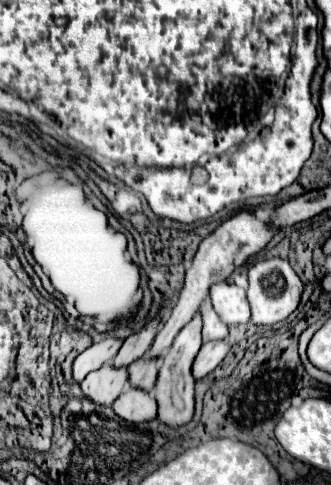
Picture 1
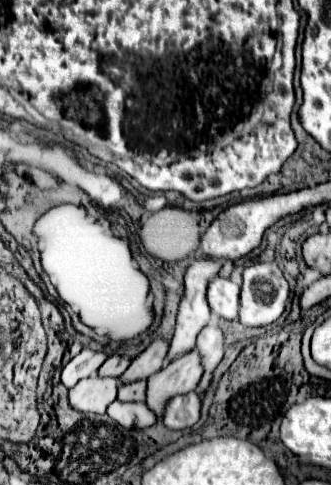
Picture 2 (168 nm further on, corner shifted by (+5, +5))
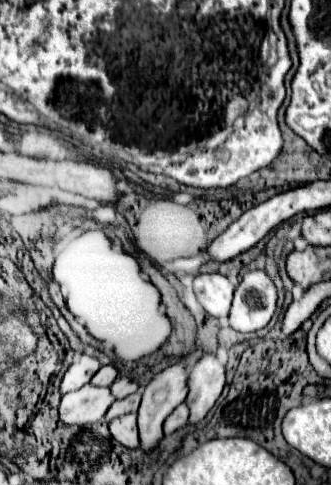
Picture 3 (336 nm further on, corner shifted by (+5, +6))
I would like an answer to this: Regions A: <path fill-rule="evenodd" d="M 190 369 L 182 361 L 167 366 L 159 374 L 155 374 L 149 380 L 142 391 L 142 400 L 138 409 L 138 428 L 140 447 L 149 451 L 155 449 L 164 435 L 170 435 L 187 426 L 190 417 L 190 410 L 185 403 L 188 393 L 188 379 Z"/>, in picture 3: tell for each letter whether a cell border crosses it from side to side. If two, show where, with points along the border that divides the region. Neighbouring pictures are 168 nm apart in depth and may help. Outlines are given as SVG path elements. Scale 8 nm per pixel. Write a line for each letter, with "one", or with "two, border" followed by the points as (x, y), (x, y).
A: two, border (184, 402), (162, 423), (164, 434)

